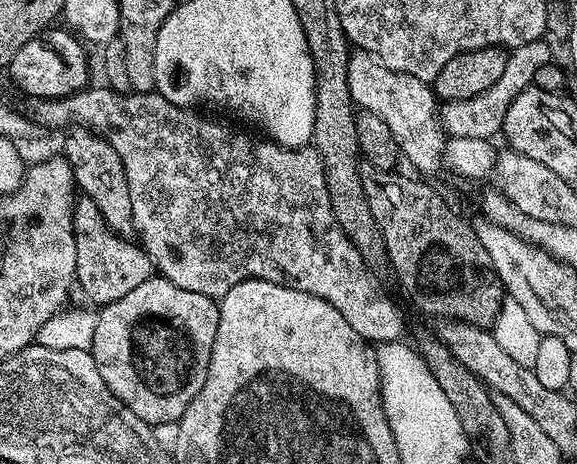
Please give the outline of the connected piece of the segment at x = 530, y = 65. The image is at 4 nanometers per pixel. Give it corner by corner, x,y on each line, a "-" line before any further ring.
538,39
514,48
507,56
505,73
501,73
501,78
495,84
489,85
489,89
485,89
485,93
477,93
477,97
469,97
465,101
444,102
437,111
444,132
453,139
481,137
494,140
503,130
505,113
509,113
509,105
513,105
513,99
517,97
517,93
521,93
526,87
534,84
537,69
541,69
541,65
552,62
553,55
551,55
550,45
552,46
550,42

